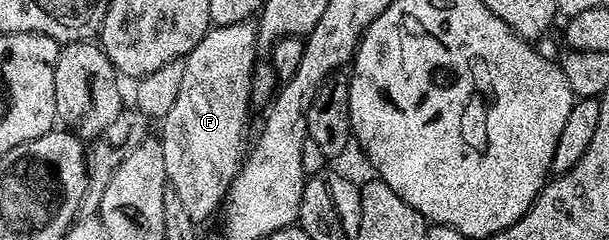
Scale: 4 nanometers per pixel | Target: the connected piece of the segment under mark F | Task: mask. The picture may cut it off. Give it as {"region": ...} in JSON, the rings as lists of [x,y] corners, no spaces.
{"region":[[[255,20],[209,28],[198,47],[194,47],[194,51],[183,58],[184,74],[182,87],[178,87],[178,99],[174,99],[174,107],[170,107],[168,114],[162,118],[161,125],[164,126],[158,132],[158,139],[164,148],[164,158],[170,167],[184,165],[179,184],[186,207],[192,211],[192,217],[198,223],[204,223],[215,209],[217,212],[223,206],[224,196],[234,183],[245,156],[244,128],[248,125],[248,105],[252,101],[252,74],[258,63],[256,49],[258,25]]]}

